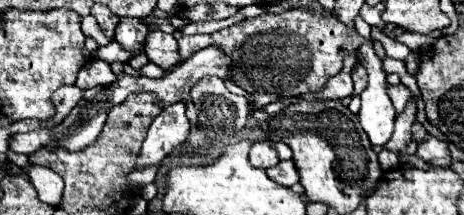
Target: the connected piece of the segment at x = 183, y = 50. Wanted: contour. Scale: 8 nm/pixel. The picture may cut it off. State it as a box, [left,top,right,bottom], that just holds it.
[178,34,210,58]

